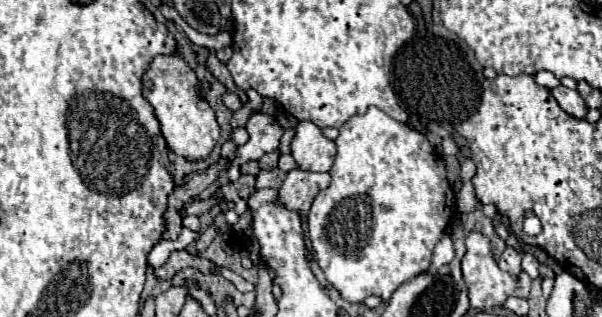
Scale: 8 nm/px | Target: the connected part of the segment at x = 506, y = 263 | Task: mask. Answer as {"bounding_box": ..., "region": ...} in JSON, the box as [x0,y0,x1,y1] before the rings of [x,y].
{"bounding_box":[499,246,521,278],"region":[[[507,246],[507,250],[499,258],[499,268],[509,272],[513,278],[517,278],[521,274],[521,254],[515,248]]]}

